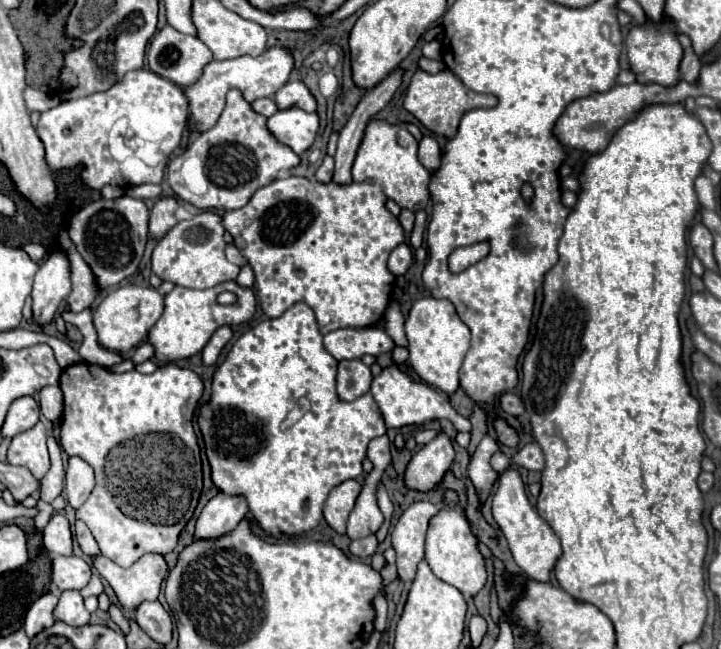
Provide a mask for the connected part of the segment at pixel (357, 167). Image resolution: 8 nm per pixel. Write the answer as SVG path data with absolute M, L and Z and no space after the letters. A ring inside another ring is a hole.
M381 119L367 123L353 163L353 181L377 181L385 195L401 209L419 211L429 201L429 179L431 173L417 159L417 139L407 129Z

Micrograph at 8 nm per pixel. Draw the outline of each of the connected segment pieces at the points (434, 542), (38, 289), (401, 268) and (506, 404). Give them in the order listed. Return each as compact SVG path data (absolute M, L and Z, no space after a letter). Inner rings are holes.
M445 491L443 495L443 509L429 521L427 529L427 541L425 541L425 561L429 563L431 571L443 579L445 583L457 587L463 595L473 597L477 595L485 581L487 581L487 569L485 559L479 551L479 537L473 533L471 523L459 505L457 491Z
M53 251L39 267L33 285L33 317L35 323L45 325L57 313L61 301L69 295L71 263L63 251Z
M401 243L399 247L393 249L393 253L389 257L389 269L391 269L391 273L403 275L409 269L411 263L413 263L413 249L411 249L411 245Z
M503 393L503 395L499 397L499 407L501 407L505 413L509 413L509 415L521 415L521 413L523 413L523 403L521 403L521 399L519 399L517 395L513 395L513 393Z

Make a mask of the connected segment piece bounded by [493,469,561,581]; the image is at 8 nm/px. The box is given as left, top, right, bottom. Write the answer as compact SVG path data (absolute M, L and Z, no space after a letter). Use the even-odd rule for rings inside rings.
M507 469L499 475L499 487L493 497L493 517L509 543L515 563L535 581L549 581L549 573L561 557L559 537L553 533L549 523L543 517L539 517L537 509L529 503L521 473L517 469Z

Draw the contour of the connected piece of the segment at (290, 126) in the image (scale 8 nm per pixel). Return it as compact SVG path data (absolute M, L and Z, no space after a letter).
M299 107L277 111L269 117L271 133L285 145L289 145L295 153L305 153L317 135L319 129L319 115L301 111Z

